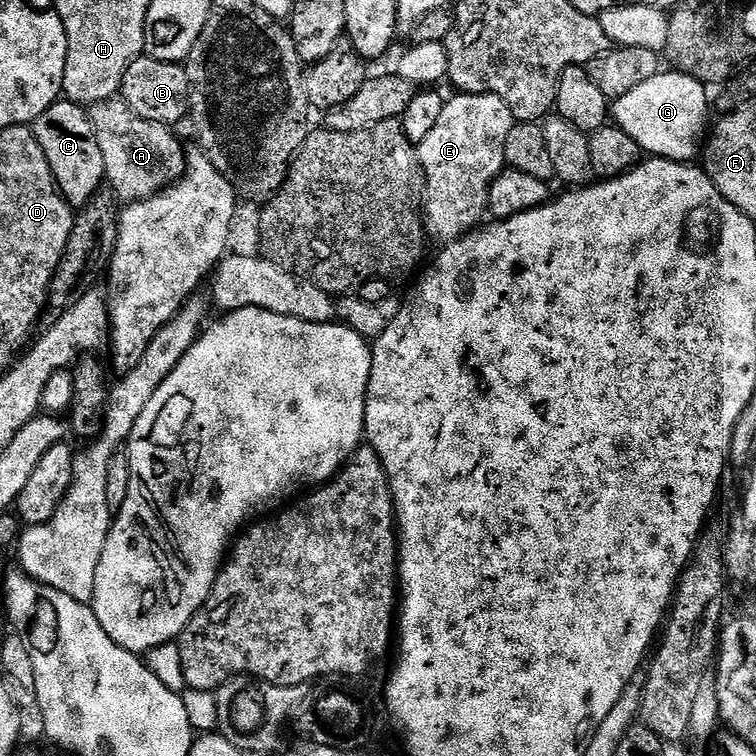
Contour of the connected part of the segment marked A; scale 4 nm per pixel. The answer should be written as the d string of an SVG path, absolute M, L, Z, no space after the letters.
M121 98L91 105L87 113L98 138L98 150L102 150L107 187L121 201L145 200L147 196L168 187L181 175L186 160L182 152L180 156L180 144L169 125L140 118Z

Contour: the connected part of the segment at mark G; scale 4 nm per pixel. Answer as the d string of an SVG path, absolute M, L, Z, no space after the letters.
M666 70L613 101L610 114L615 127L629 134L643 153L655 159L691 163L699 153L697 136L708 118L706 92L707 87L693 76Z

